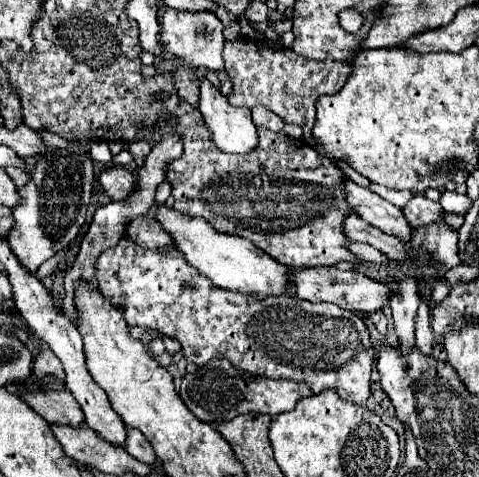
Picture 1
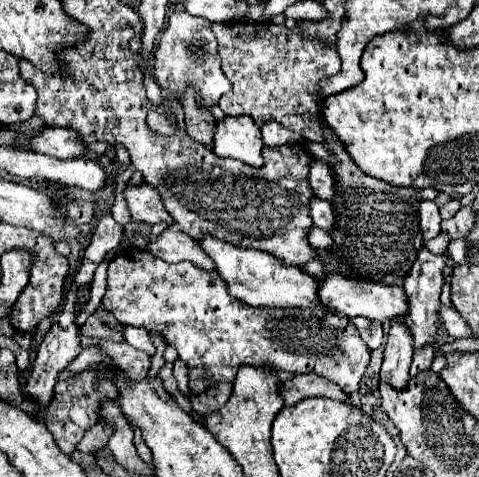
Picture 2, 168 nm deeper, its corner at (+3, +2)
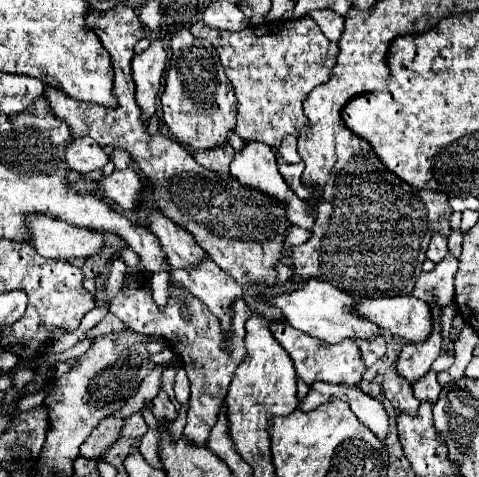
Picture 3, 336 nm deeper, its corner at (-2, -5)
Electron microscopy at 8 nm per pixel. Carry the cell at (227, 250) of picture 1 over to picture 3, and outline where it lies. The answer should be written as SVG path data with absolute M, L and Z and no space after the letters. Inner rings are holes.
M317 278L303 280L303 284L299 284L299 288L295 288L293 292L283 292L279 296L267 298L267 304L279 308L289 326L305 334L311 334L319 340L325 340L329 344L337 344L339 340L345 340L345 338L371 338L375 334L381 334L381 330L369 320L353 316L355 302L347 292Z

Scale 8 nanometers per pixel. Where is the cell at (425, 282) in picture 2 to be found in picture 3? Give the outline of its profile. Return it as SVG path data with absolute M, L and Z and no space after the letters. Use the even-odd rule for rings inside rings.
M431 302L429 306L431 306L431 314L433 314L433 330L431 330L429 338L425 342L411 342L411 344L403 346L403 350L399 354L399 360L397 360L399 374L405 376L411 382L425 376L429 372L431 364L435 362L435 358L443 352L441 324L437 320L441 308L435 302Z

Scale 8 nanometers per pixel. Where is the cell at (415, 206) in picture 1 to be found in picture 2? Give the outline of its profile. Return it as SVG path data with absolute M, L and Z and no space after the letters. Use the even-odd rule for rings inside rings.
M422 201L418 203L418 213L420 213L420 229L424 235L424 241L436 237L440 233L440 213L434 201Z

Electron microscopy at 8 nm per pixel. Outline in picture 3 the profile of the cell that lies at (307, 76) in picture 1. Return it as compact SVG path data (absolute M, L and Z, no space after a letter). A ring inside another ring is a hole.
M303 16L299 20L289 18L289 20L263 22L259 26L247 26L241 32L211 30L211 28L203 26L201 18L197 18L195 24L191 24L191 32L199 38L209 40L219 52L225 74L237 94L239 106L237 106L235 132L243 140L259 140L259 142L265 142L265 144L277 148L281 144L283 136L287 136L287 134L299 136L303 132L303 128L307 126L307 116L303 114L303 102L315 86L329 80L331 70L337 64L337 52L339 52L337 42L331 42L329 38L325 38L325 34L319 30L319 26L311 18Z

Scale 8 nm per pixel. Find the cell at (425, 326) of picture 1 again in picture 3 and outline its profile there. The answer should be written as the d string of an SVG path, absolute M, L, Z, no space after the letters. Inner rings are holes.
M433 370L427 372L421 380L417 380L413 384L413 390L415 390L417 400L433 400L433 402L437 402L437 396L441 392L441 386L437 382L437 374Z

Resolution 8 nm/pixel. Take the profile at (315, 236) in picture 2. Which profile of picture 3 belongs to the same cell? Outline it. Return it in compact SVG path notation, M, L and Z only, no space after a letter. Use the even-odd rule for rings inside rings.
M291 226L289 232L287 232L287 244L289 244L289 246L305 244L307 238L311 238L311 232L309 232L309 230L303 230L303 228L299 228L299 226Z

